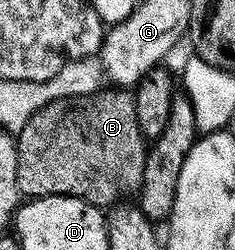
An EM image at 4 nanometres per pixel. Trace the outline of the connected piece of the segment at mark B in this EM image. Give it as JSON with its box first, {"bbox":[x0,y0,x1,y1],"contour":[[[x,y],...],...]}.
{"bbox":[17,88,148,209],"contour":[[[103,88],[93,94],[84,96],[66,96],[60,100],[49,102],[25,122],[25,126],[17,134],[17,186],[21,186],[24,197],[34,198],[37,196],[76,196],[85,202],[95,204],[97,207],[106,209],[114,206],[128,198],[134,197],[138,193],[143,175],[145,174],[145,162],[147,161],[148,141],[141,134],[141,126],[137,122],[137,106],[135,105],[135,95],[125,88]]]}

